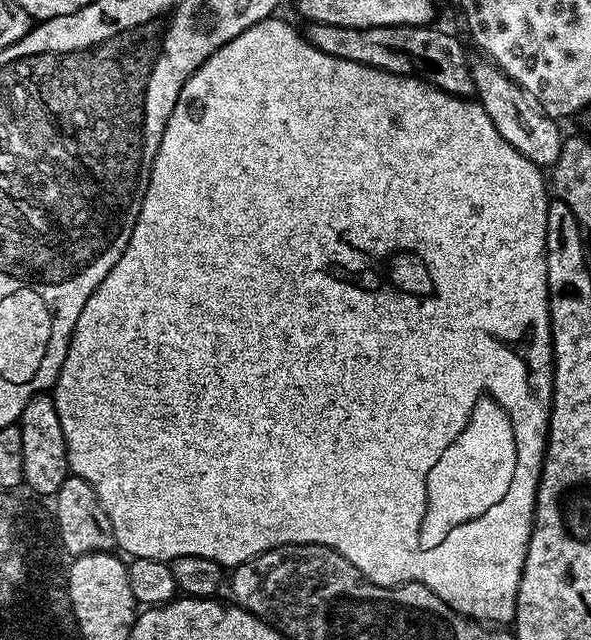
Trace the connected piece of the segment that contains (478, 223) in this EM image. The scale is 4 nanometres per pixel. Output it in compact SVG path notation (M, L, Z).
M281 16L264 18L216 50L189 77L179 92L179 100L167 120L159 152L153 161L153 171L131 232L131 240L127 240L127 248L123 248L123 256L119 256L115 268L103 276L99 288L95 288L87 304L83 304L83 312L79 312L79 320L69 341L67 356L51 390L59 424L63 428L70 471L95 488L95 496L99 496L99 504L103 504L103 512L107 512L111 520L117 546L125 549L124 553L130 559L157 558L160 562L170 563L179 556L207 556L207 560L215 560L223 568L242 566L260 554L276 550L278 546L326 546L355 564L362 576L375 584L401 586L405 582L418 582L431 588L439 600L467 618L482 624L512 623L517 616L517 589L533 531L537 482L541 479L541 466L545 462L545 445L539 438L537 442L537 436L540 428L542 431L542 428L548 427L548 411L553 406L553 333L549 323L545 259L551 194L547 189L546 175L544 178L541 174L544 174L542 167L503 140L478 101L456 98L407 74L392 74L355 64L351 60L339 60L339 56L327 56L327 52L319 52L319 48L312 46L302 31L300 34Z

